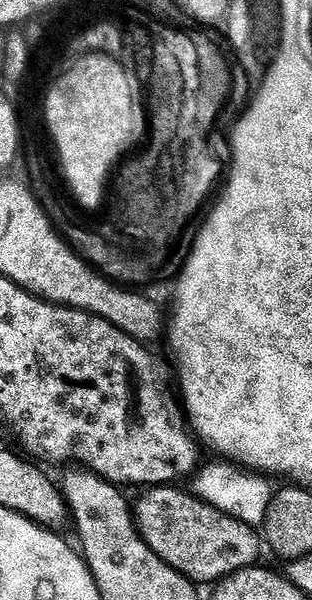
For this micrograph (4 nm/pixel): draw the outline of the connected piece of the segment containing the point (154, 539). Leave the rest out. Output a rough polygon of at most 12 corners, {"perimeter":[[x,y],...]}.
{"perimeter":[[168,484],[139,537],[196,584],[256,565],[256,527]]}

